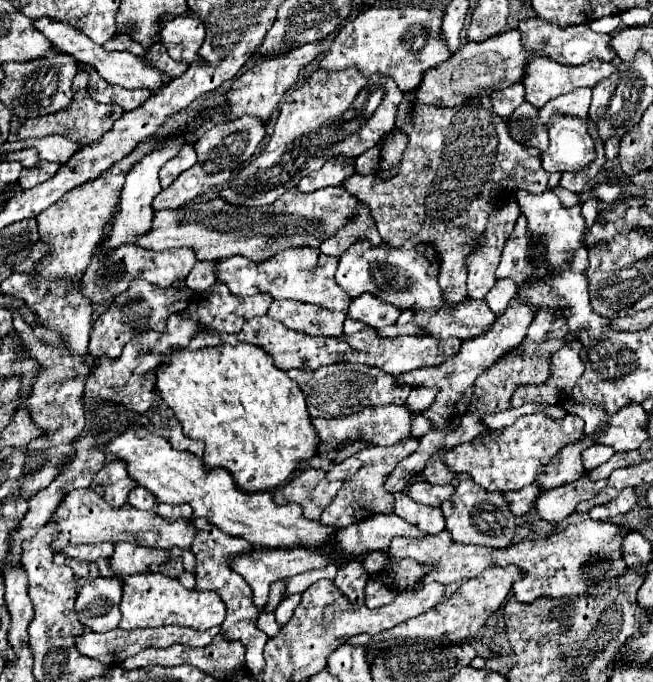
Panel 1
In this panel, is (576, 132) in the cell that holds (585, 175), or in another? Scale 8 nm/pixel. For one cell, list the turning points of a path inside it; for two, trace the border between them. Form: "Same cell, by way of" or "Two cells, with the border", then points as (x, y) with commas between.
Two cells, with the border (562, 173), (578, 172), (581, 168), (587, 167), (587, 164), (590, 164), (596, 158), (594, 140), (590, 133), (588, 133), (584, 119)

